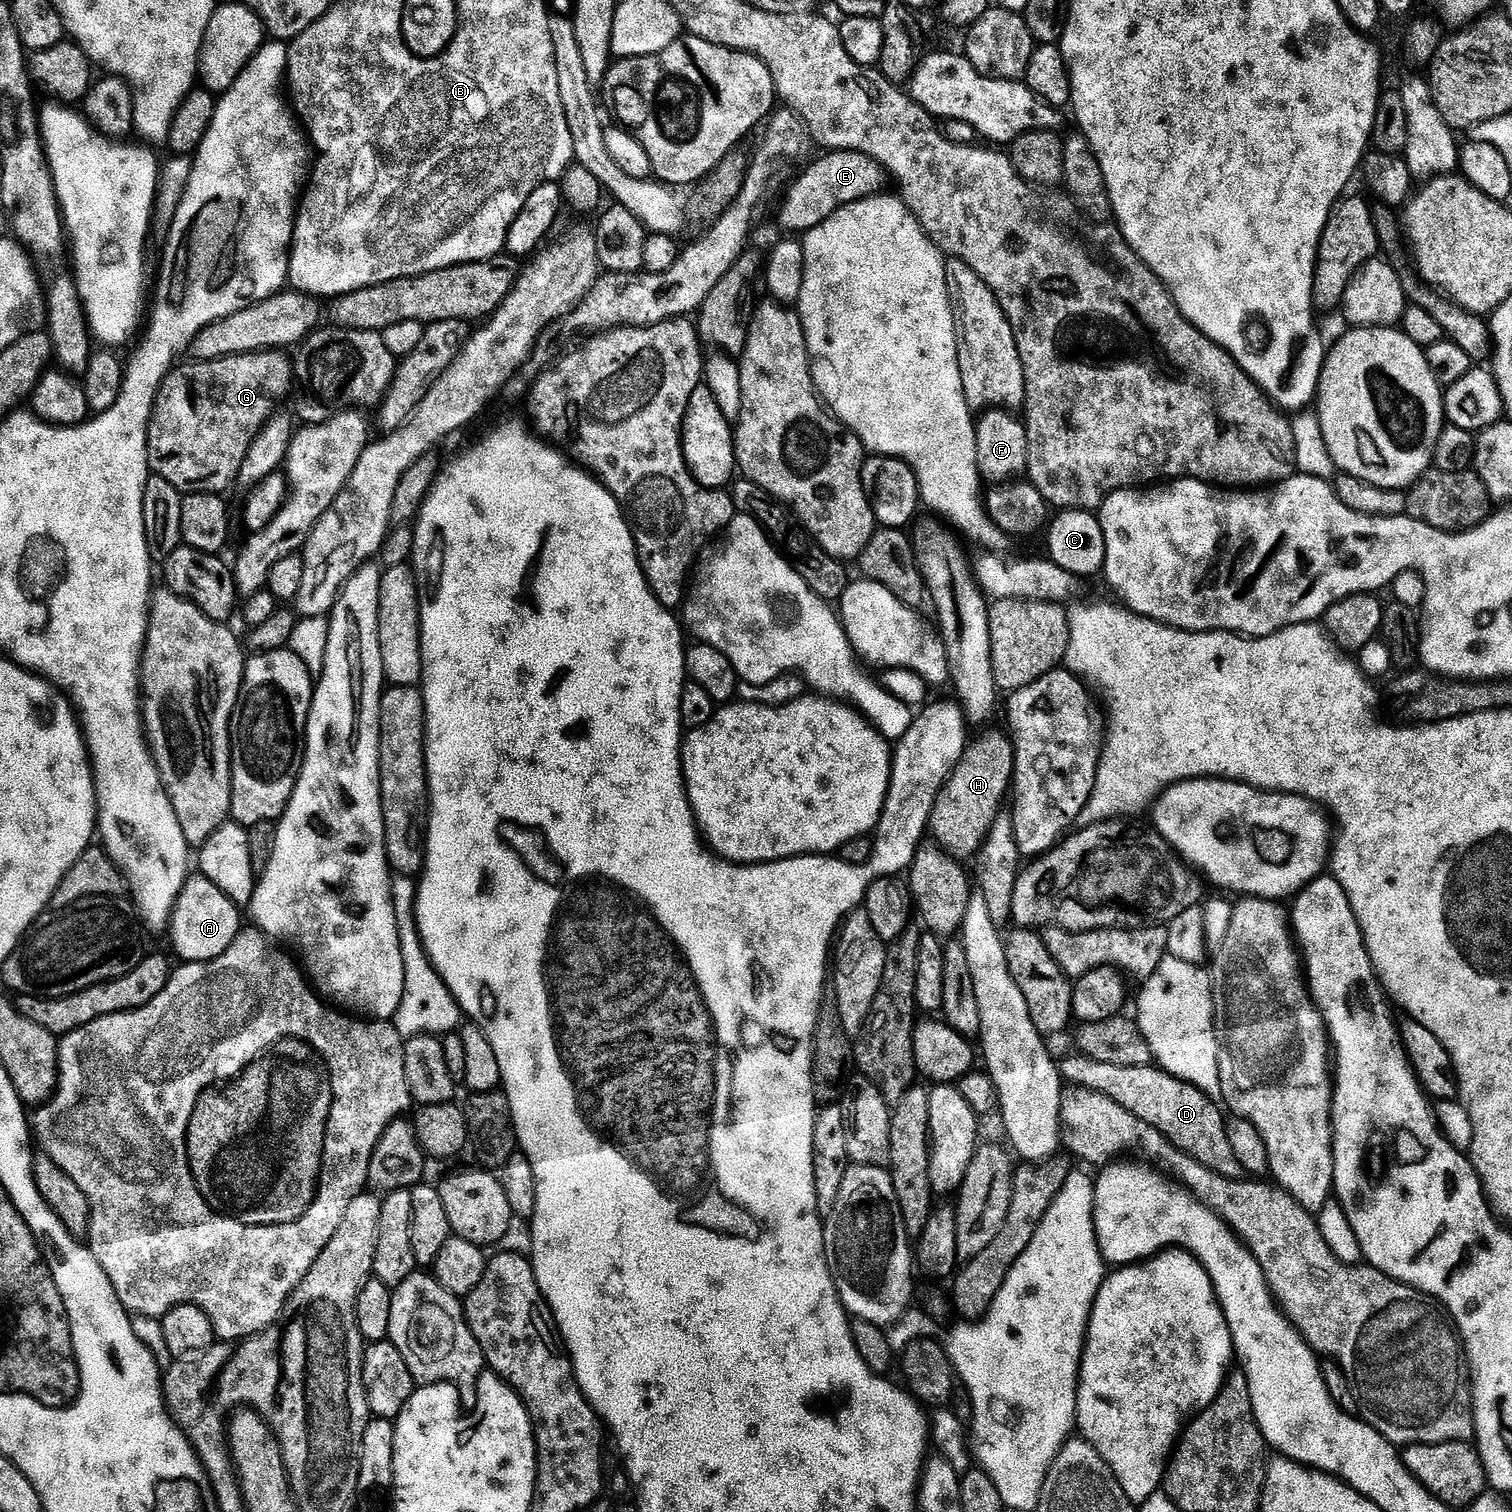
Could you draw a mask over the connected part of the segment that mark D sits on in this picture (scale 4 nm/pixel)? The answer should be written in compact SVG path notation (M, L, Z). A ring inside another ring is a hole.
M1079 1054L1071 1055L1058 1064L1061 1076L1069 1085L1096 1091L1118 1102L1118 1106L1142 1118L1142 1122L1154 1126L1154 1130L1162 1133L1179 1152L1184 1152L1211 1172L1231 1180L1239 1180L1245 1175L1230 1146L1225 1117L1220 1117L1221 1105L1200 1089L1164 1072L1159 1066L1110 1066Z

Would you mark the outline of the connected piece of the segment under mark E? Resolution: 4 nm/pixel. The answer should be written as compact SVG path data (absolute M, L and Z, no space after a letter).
M832 150L824 155L828 156L814 161L783 193L779 201L781 204L778 224L785 233L803 234L826 222L826 218L833 216L840 208L850 206L868 196L881 195L883 188L880 187L883 186L884 180L886 181L886 173L878 162L857 152Z

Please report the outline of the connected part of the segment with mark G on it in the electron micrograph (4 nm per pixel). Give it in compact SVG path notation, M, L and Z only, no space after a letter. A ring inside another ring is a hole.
M273 350L270 352L253 352L250 356L227 356L221 360L198 360L195 362L181 363L173 367L168 373L160 388L156 392L156 405L152 408L152 420L148 424L148 466L153 473L156 472L172 488L177 488L180 494L191 494L193 492L211 492L213 494L227 493L227 488L235 481L237 482L240 475L240 468L243 466L243 460L254 442L255 436L259 434L261 428L273 413L274 406L272 403L280 399L294 388L294 364L291 359L288 360L283 351Z

